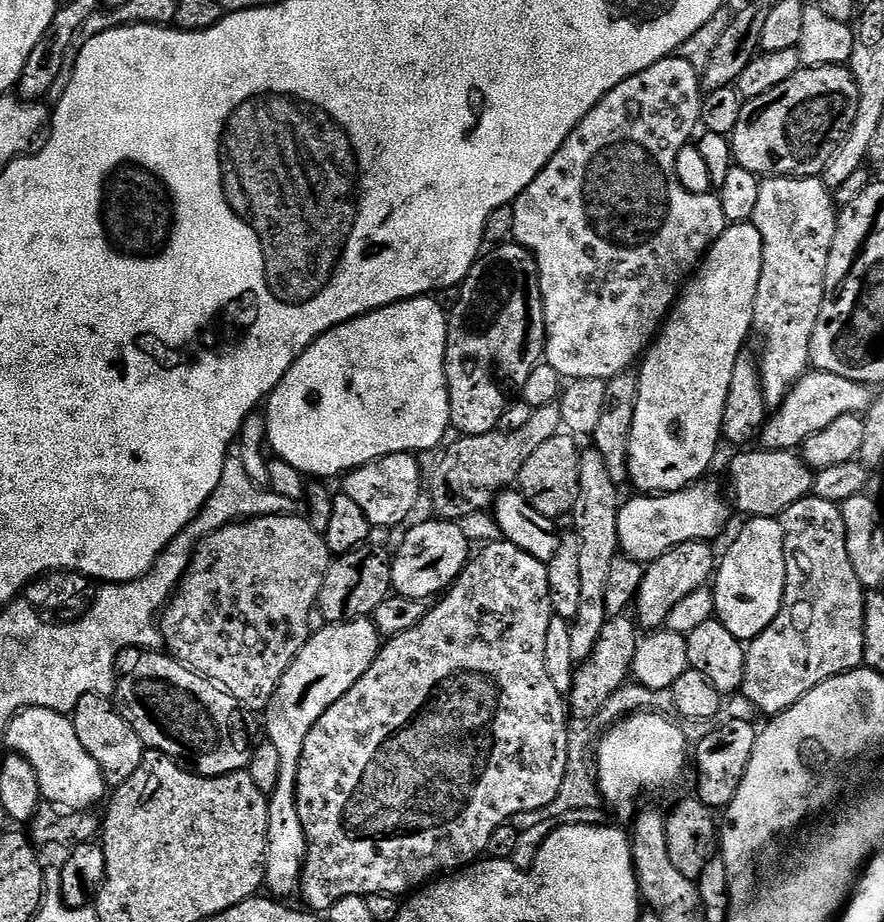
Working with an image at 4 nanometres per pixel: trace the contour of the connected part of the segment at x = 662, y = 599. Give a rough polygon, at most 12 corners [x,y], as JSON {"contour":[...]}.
{"contour":[[706,540],[676,544],[647,565],[634,601],[639,627],[670,610],[713,579]]}

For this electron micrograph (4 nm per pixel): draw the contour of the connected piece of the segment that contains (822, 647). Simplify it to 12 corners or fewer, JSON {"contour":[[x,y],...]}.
{"contour":[[841,505],[784,511],[786,586],[744,654],[768,718],[864,664]]}

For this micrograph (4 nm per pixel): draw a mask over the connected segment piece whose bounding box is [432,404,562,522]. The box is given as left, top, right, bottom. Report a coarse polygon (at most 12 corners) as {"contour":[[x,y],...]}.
{"contour":[[559,407],[521,429],[456,438],[432,476],[435,515],[491,509],[561,428]]}

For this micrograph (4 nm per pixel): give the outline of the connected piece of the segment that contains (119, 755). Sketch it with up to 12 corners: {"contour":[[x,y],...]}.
{"contour":[[109,697],[70,713],[105,785],[138,770],[144,743]]}

